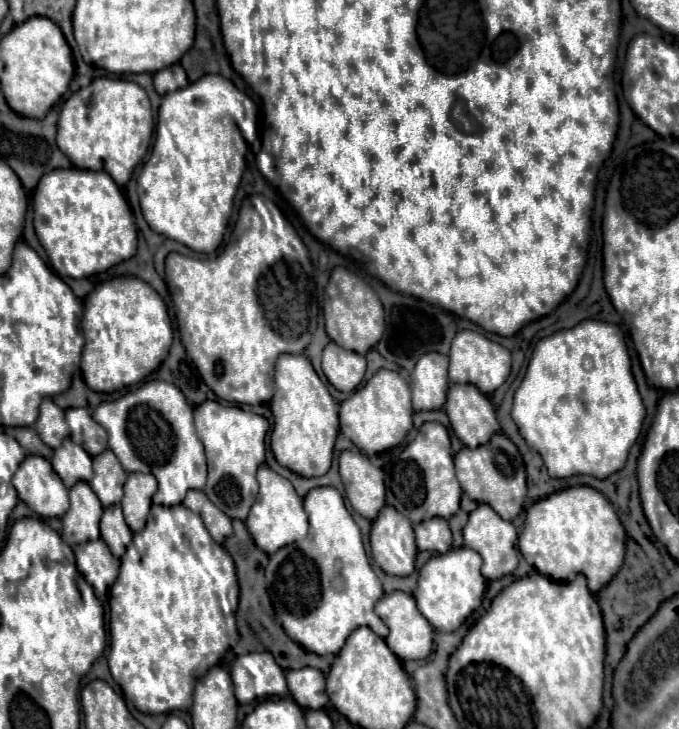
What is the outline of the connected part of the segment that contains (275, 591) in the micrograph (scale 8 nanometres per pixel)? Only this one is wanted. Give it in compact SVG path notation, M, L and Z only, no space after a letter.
M330 486L314 488L304 498L304 510L310 518L308 536L302 542L284 546L276 554L272 554L270 564L266 568L266 584L268 584L270 600L272 600L278 620L282 622L282 628L296 644L320 656L338 654L346 638L360 626L368 626L376 634L386 638L388 628L384 626L384 622L380 622L380 618L374 612L374 604L382 598L384 590L382 590L382 584L376 572L372 570L366 558L360 528L356 526L352 514L346 510L342 494Z

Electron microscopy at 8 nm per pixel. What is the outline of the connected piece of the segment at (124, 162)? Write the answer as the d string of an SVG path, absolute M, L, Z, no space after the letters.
M96 78L64 102L58 120L58 146L76 168L108 172L118 186L126 186L150 148L152 130L152 106L142 86L128 80Z

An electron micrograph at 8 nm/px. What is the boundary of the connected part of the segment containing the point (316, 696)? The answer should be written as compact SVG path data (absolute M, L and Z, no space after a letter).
M300 668L300 670L288 670L286 672L288 690L292 698L302 708L320 710L328 704L328 696L324 692L324 674L316 668Z

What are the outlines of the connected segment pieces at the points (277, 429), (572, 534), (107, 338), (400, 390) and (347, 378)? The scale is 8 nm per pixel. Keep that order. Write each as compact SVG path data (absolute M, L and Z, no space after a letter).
M282 354L276 360L274 382L274 432L270 446L276 460L300 476L324 476L330 470L334 440L338 434L338 402L330 396L304 354Z
M574 486L556 494L550 494L544 500L538 500L526 512L526 524L518 538L518 550L522 552L524 560L534 566L540 574L550 576L554 580L572 580L576 574L584 574L588 580L590 592L598 592L606 586L614 574L620 570L624 560L624 544L626 532L618 520L614 506L594 488L590 486Z
M122 276L102 282L84 300L84 348L81 370L84 382L94 392L116 392L142 382L168 356L172 326L158 292L140 278Z
M378 370L360 390L340 406L340 432L352 440L366 456L398 446L412 430L412 394L398 372Z
M330 342L322 354L322 372L340 392L354 392L364 380L366 358Z

